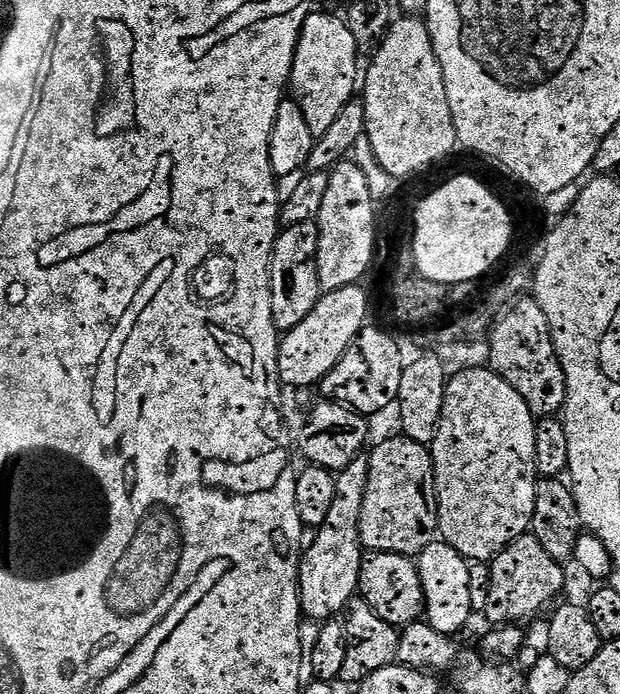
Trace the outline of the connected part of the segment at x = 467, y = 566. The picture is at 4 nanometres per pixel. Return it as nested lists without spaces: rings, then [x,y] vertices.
[[[444,539],[433,540],[430,546],[426,546],[418,553],[418,567],[420,581],[424,587],[426,620],[431,624],[435,632],[441,632],[443,636],[455,637],[468,624],[472,616],[472,568],[473,565],[454,546],[450,546]]]

